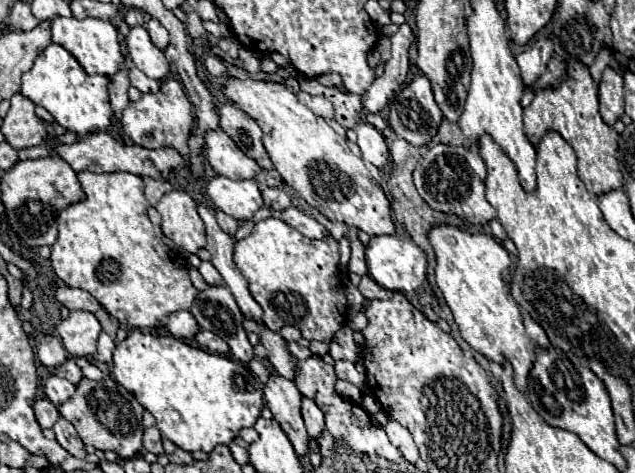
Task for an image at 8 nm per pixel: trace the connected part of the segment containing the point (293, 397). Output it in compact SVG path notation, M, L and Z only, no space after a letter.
M269 375L269 381L265 385L265 403L287 433L295 453L299 457L307 455L309 437L301 417L301 393L295 383L283 379L281 375Z

